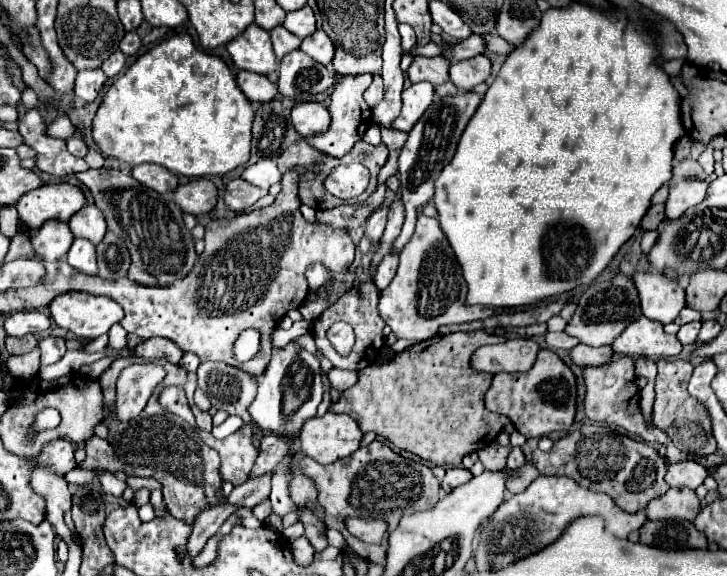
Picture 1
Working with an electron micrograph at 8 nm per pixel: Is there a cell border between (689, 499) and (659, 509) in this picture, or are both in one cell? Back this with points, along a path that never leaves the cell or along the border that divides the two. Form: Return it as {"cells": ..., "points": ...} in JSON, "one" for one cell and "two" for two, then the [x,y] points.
{"cells":"one","points":[[675,505]]}

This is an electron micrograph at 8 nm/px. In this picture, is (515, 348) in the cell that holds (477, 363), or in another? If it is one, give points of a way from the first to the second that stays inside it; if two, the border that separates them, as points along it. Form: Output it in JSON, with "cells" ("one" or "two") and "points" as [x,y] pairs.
{"cells":"one","points":[[485,357]]}

